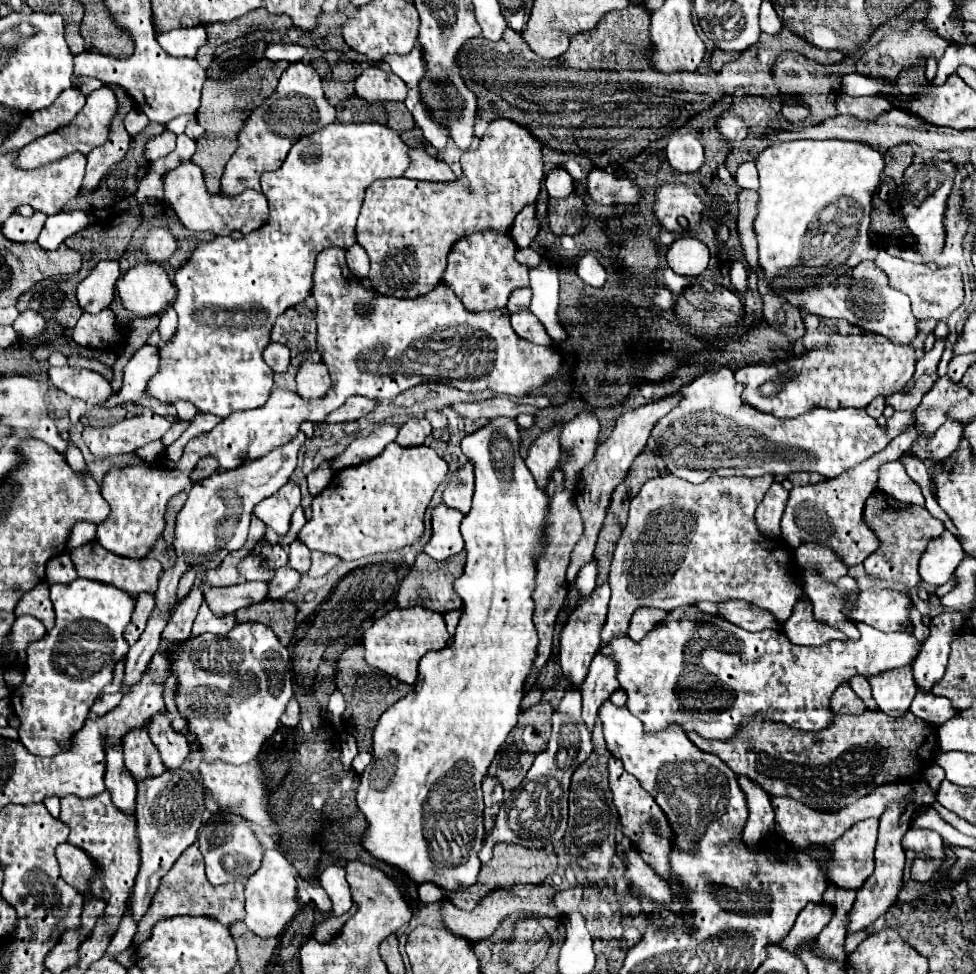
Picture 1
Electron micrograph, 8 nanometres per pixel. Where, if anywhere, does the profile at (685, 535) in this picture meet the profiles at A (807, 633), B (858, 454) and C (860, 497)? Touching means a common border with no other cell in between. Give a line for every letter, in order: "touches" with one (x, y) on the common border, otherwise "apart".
A: touches (792, 610)
B: touches (718, 475)
C: touches (786, 542)

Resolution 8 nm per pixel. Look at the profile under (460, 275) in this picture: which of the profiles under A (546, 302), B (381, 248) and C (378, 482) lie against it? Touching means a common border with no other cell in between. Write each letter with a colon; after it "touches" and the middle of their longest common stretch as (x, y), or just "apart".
A: touches (528, 277)
B: touches (464, 236)
C: apart

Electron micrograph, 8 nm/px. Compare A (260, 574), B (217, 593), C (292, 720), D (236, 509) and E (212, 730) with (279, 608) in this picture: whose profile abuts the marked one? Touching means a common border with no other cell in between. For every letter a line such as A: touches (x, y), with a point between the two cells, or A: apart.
A: apart
B: touches (250, 604)
C: apart
D: apart
E: touches (267, 626)

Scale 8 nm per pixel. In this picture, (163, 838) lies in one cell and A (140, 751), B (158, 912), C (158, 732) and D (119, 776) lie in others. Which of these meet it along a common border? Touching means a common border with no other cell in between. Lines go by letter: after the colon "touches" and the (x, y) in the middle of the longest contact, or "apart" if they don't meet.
A: touches (152, 776)
B: touches (162, 878)
C: touches (175, 768)
D: touches (135, 797)

